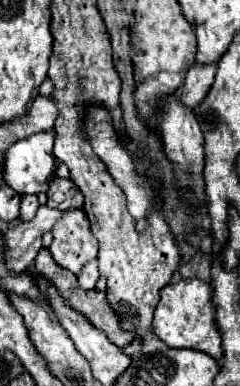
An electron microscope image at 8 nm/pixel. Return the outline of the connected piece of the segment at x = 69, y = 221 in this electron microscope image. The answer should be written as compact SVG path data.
M68 209L62 215L62 219L52 227L52 235L54 235L54 241L50 245L50 253L52 253L54 261L58 265L62 265L64 269L72 271L74 275L78 275L82 271L82 267L86 263L90 263L92 259L96 259L96 255L98 255L98 243L92 241L90 221L82 209Z

